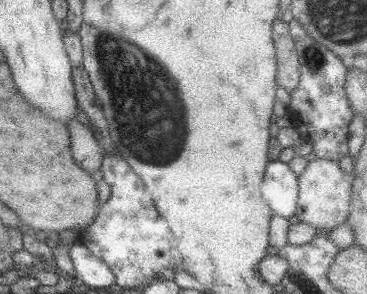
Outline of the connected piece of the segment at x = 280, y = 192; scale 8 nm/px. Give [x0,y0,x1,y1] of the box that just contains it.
[260,159,298,219]

